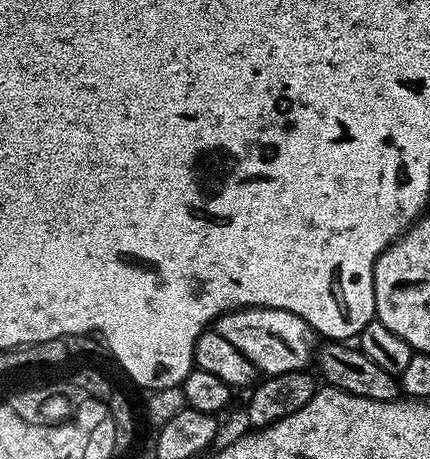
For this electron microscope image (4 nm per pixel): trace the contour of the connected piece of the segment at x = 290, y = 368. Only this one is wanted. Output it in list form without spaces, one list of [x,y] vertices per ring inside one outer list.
[[[233,308],[231,312],[224,312],[214,321],[214,331],[222,334],[222,338],[226,338],[226,342],[231,342],[237,350],[242,350],[242,354],[246,354],[246,358],[250,358],[250,362],[254,362],[257,373],[263,374],[265,377],[303,372],[309,367],[307,364],[311,360],[313,363],[314,360],[312,327],[298,314],[290,314],[286,310],[278,310],[277,308]]]

